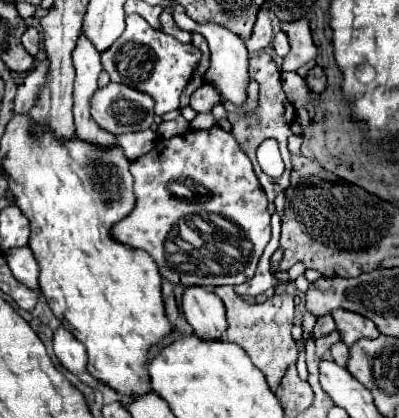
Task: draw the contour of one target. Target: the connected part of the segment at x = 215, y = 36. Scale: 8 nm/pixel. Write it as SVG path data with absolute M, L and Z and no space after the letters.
M215 23L199 25L199 31L211 49L211 67L205 75L205 81L215 83L221 93L235 103L235 107L243 107L245 103L245 87L249 83L247 75L247 49L239 35L223 29Z

